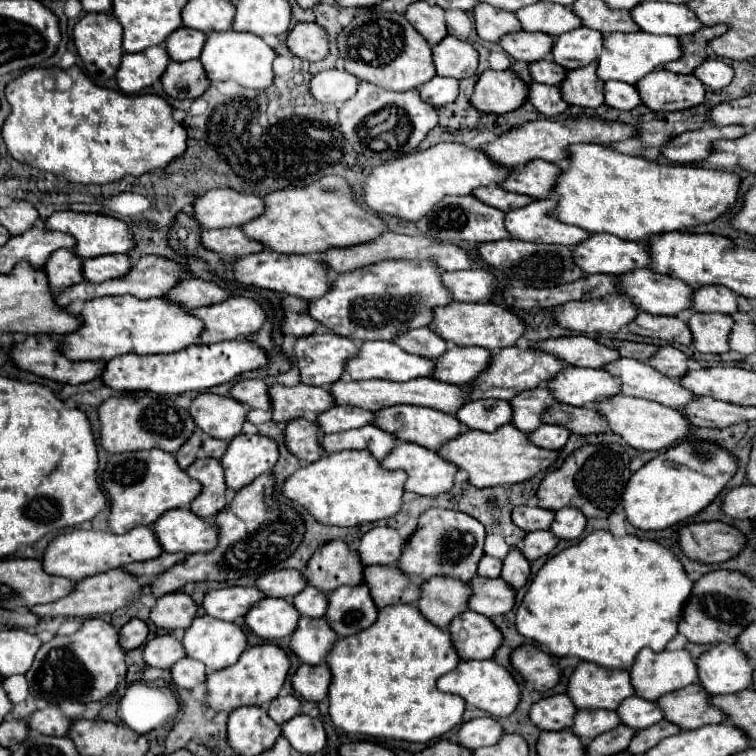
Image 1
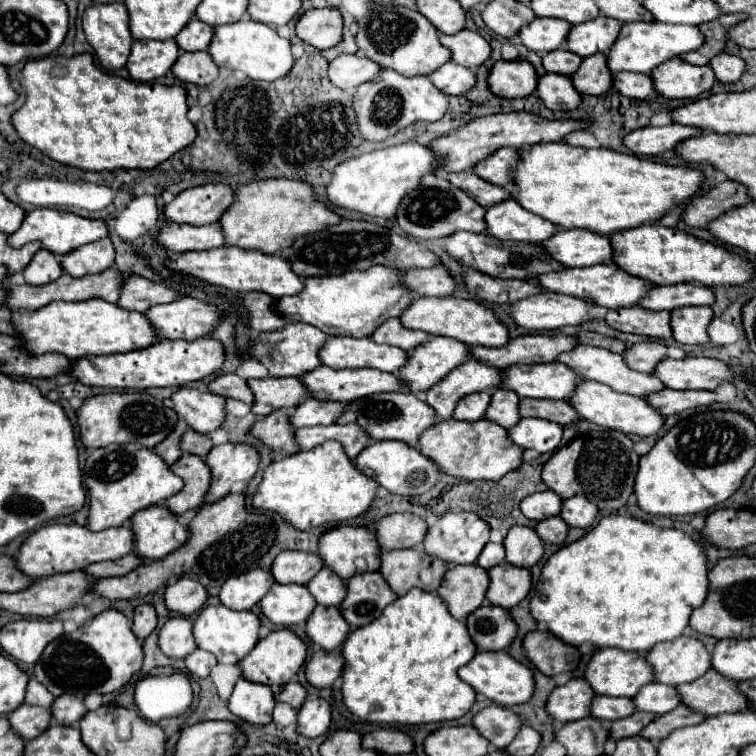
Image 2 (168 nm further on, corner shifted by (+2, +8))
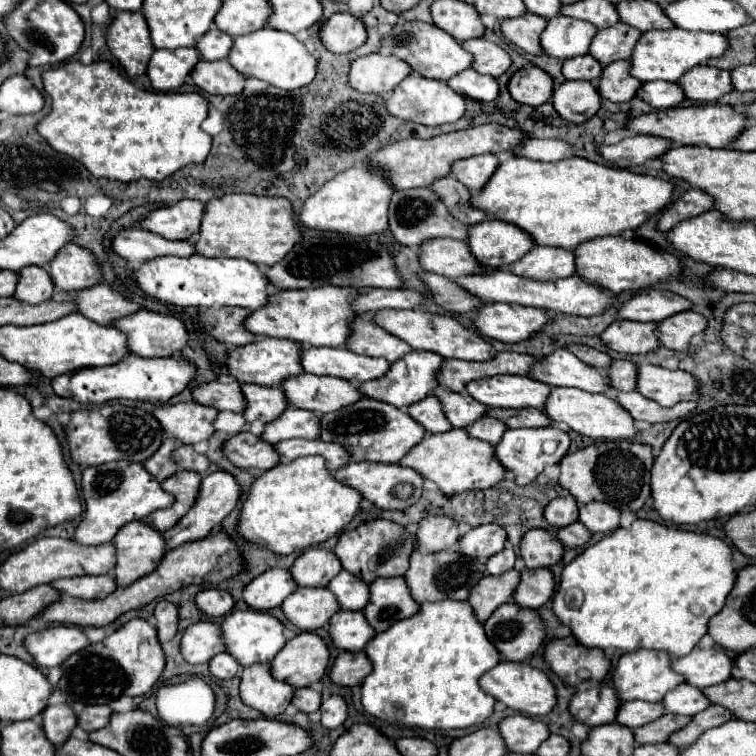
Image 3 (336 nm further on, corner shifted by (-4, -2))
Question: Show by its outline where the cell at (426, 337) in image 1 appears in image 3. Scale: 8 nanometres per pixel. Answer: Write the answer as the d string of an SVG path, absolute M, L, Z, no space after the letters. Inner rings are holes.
M353 318L351 320L351 334L347 338L345 348L371 356L371 358L385 358L387 362L395 362L395 358L403 358L409 352L409 346L401 342L399 338L393 338L391 334L385 334L385 330L373 326L367 318Z

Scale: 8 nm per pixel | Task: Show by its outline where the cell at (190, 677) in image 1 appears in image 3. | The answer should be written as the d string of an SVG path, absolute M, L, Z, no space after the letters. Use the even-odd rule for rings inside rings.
M217 654L211 662L209 662L209 666L211 666L211 674L215 676L215 678L219 678L219 680L227 680L227 678L233 678L233 676L237 676L239 674L239 670L241 670L241 666L237 664L237 660L231 656L231 654Z

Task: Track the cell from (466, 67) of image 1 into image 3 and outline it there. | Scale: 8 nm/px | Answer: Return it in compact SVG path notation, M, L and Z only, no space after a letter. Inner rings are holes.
M485 38L467 40L467 42L463 42L463 48L473 52L473 56L475 56L473 68L481 74L489 74L489 76L497 78L503 72L507 72L511 66L511 56L501 46L489 42Z

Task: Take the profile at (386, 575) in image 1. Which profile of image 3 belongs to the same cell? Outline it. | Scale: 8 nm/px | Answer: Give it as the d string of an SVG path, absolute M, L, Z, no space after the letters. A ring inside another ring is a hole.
M415 550L411 554L411 566L405 572L405 580L411 588L413 598L423 604L427 602L439 602L445 598L451 600L467 600L469 592L473 586L477 586L477 582L485 576L483 572L487 572L483 558L469 558L461 552L455 550L447 550L447 552L437 552L437 554L429 554L429 552L421 552Z

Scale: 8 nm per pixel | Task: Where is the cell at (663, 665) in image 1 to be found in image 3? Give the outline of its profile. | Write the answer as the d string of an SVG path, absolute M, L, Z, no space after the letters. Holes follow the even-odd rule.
M695 648L687 656L673 660L673 670L685 676L685 680L697 688L721 684L731 678L733 660L721 648Z

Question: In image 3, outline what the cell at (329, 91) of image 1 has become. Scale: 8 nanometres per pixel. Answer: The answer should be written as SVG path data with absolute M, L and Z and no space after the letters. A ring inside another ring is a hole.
M379 52L357 58L351 64L349 82L355 90L387 94L401 80L413 74L413 68L395 56L383 56Z

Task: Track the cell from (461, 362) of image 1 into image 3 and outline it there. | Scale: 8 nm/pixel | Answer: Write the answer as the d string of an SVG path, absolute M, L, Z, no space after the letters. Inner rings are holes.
M409 352L403 358L399 358L397 362L393 362L389 366L389 372L381 378L369 380L359 384L359 392L365 398L375 398L381 402L387 402L395 408L405 408L411 406L413 402L419 402L421 398L429 396L431 390L437 386L437 380L433 378L433 374L437 374L437 366L441 366L443 358L437 358L435 354L425 354L425 352Z

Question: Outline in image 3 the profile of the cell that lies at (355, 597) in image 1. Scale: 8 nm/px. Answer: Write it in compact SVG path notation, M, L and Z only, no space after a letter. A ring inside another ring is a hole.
M377 578L371 584L371 600L365 606L365 616L375 632L383 632L399 620L419 612L405 578Z

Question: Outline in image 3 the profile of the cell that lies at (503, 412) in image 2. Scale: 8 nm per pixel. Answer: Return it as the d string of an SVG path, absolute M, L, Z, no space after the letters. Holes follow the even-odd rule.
M483 416L479 420L475 420L473 424L469 424L465 430L471 438L477 438L477 440L483 440L483 442L489 442L489 444L497 444L501 440L501 434L505 432L505 424L503 422L497 422L495 418L489 418L489 416Z

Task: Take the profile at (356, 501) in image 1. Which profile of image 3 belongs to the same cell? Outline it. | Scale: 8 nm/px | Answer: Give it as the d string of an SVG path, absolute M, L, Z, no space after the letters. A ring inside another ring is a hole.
M301 456L291 462L279 462L279 466L255 476L239 512L237 534L245 542L287 556L335 536L351 522L359 510L359 502L361 494L349 490L349 486L341 486L341 482L325 470L323 458Z

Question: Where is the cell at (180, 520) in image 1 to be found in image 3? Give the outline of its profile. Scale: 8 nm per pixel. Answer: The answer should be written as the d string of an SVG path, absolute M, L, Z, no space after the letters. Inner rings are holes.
M129 522L113 538L117 564L115 582L119 588L133 584L143 574L151 574L165 554L163 536L145 522Z

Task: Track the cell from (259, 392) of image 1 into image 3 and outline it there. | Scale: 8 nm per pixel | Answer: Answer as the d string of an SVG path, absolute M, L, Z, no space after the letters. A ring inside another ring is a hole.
M217 380L199 384L193 388L193 400L211 406L217 410L231 410L231 412L243 412L243 394L241 394L241 384L231 382L231 384L221 384Z

